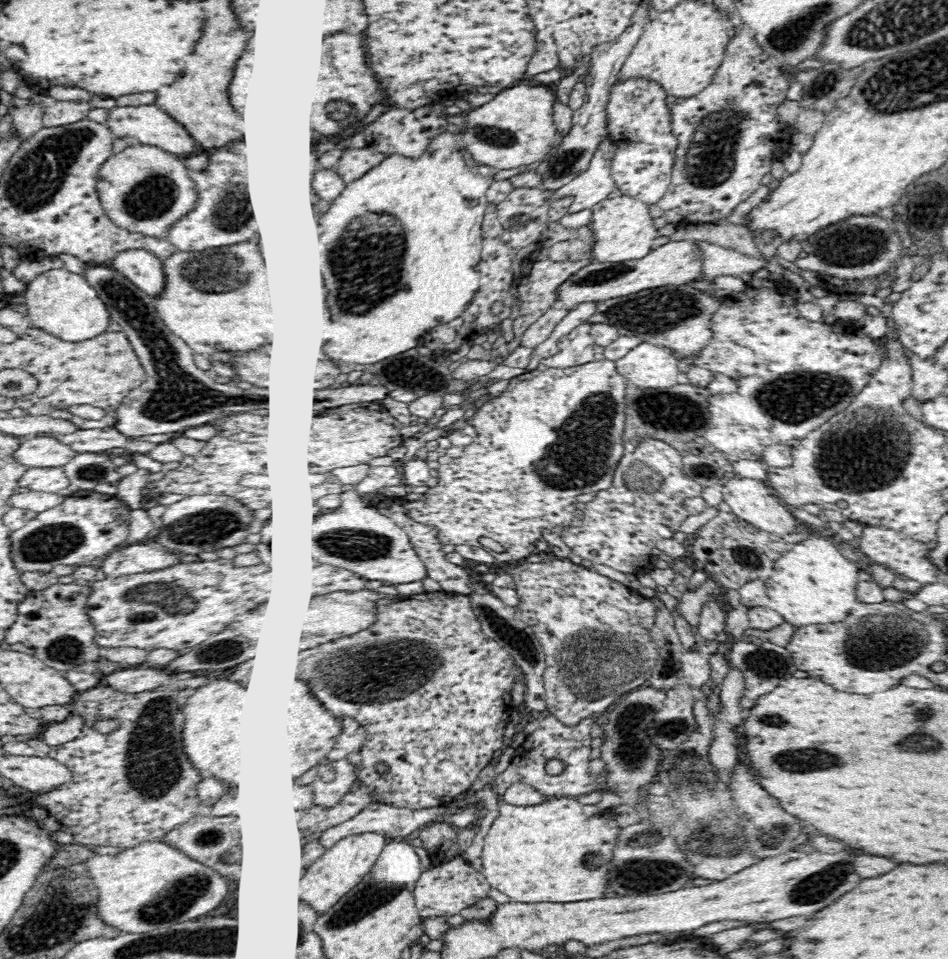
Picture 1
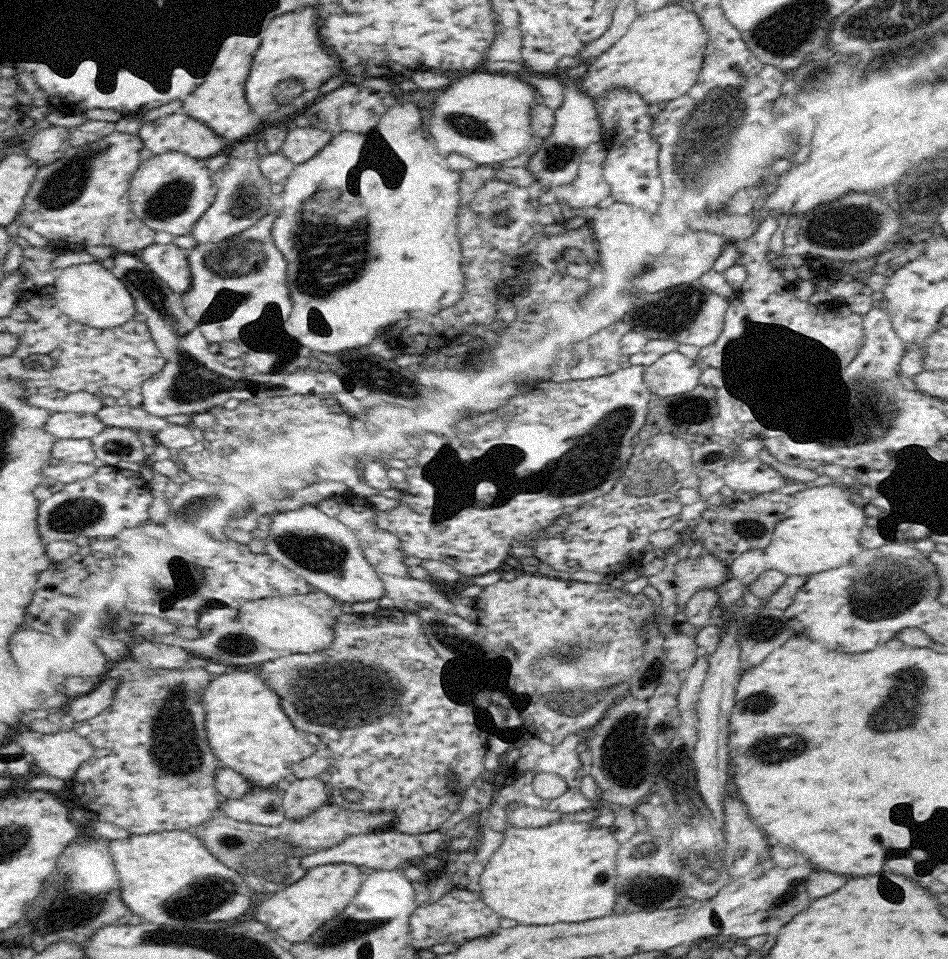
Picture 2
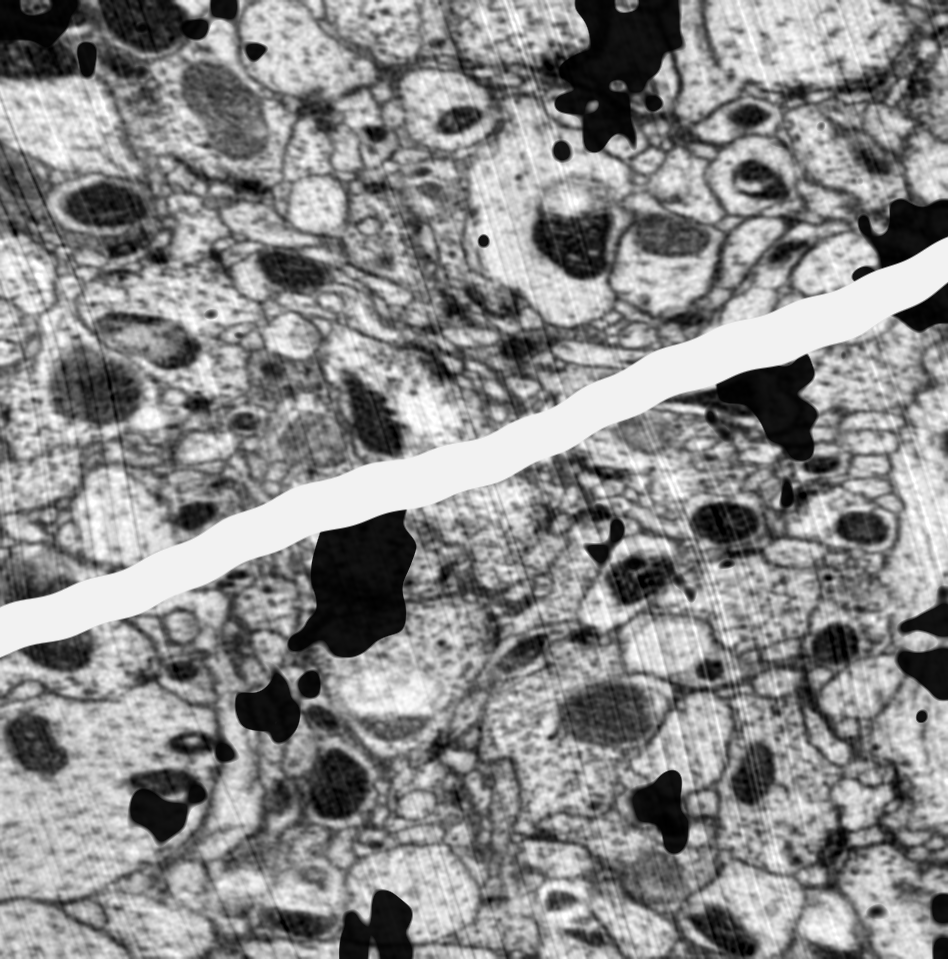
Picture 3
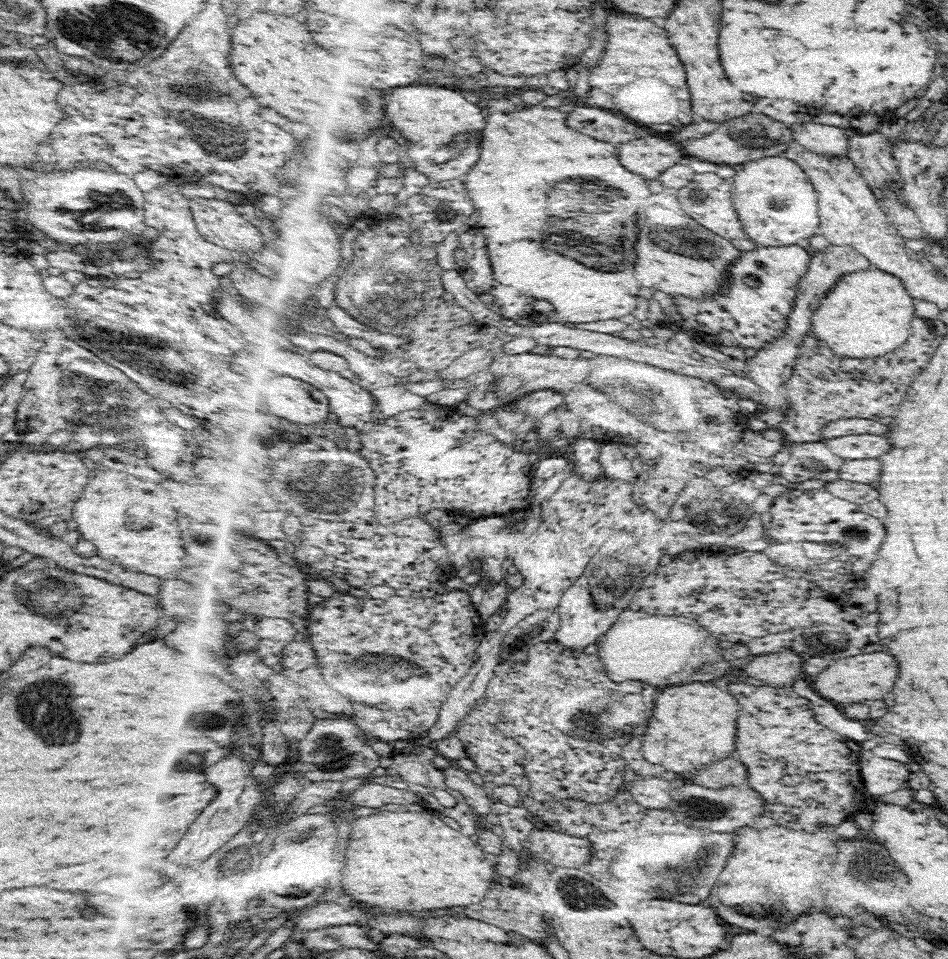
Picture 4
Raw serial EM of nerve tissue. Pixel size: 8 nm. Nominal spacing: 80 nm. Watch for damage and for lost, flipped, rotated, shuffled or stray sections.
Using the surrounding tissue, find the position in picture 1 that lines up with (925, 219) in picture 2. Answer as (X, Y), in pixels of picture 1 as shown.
(932, 236)

